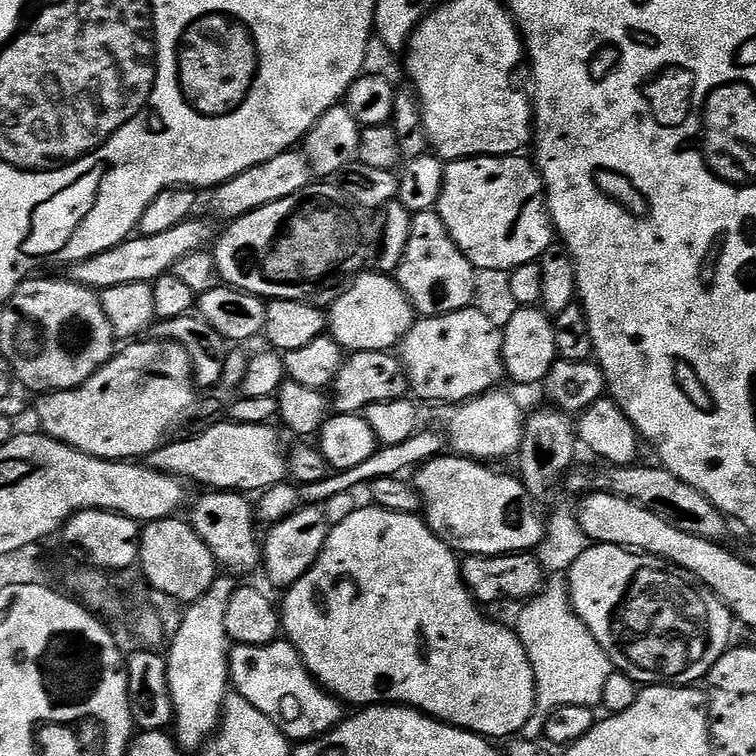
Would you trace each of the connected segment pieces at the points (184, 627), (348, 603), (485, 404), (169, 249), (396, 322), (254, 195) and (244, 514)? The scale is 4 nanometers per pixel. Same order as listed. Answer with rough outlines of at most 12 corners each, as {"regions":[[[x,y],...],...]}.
{"regions":[[[232,574],[192,604],[167,645],[174,739],[215,736],[230,694]],[[357,507],[283,593],[345,705],[500,742],[530,658],[419,515]],[[505,390],[453,407],[446,440],[481,462],[515,457],[525,413]],[[186,219],[166,234],[137,235],[71,265],[93,290],[151,284],[186,254],[213,243]],[[365,270],[326,312],[345,353],[395,349],[414,309],[391,275]],[[289,150],[221,184],[212,208],[231,222],[313,183]],[[208,490],[190,523],[217,565],[259,569],[262,544],[249,497]]]}

